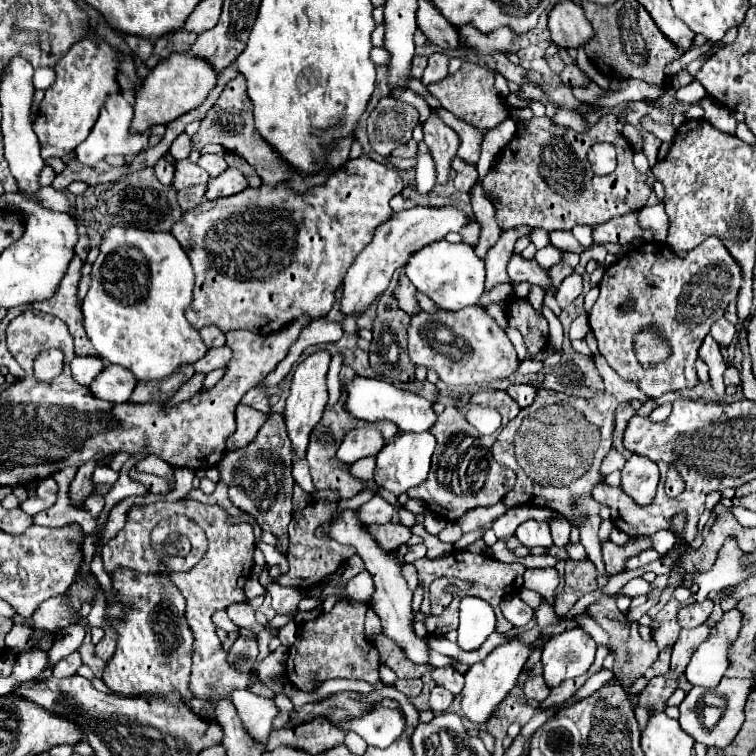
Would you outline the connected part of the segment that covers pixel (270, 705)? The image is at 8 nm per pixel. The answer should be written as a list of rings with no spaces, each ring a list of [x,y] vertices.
[[[233,690],[233,704],[247,728],[247,732],[261,744],[267,744],[271,722],[277,716],[277,706],[273,700],[257,696],[249,690]]]

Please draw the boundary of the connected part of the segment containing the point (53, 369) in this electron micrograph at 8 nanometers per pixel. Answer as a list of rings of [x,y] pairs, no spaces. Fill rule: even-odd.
[[[45,350],[35,360],[35,376],[43,382],[49,382],[55,376],[59,376],[61,368],[63,368],[63,354],[59,350]]]

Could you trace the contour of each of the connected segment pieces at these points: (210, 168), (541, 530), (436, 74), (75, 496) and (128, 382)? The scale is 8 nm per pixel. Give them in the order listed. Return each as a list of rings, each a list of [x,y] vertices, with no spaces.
[[[201,154],[199,160],[197,160],[197,166],[207,170],[211,174],[211,178],[215,178],[215,176],[219,176],[227,168],[227,162],[219,154]]]
[[[525,520],[523,524],[519,524],[519,528],[515,530],[515,536],[519,538],[519,542],[527,548],[535,548],[535,546],[545,546],[551,548],[553,540],[551,540],[551,532],[549,532],[549,524],[547,522],[539,522],[539,520]]]
[[[435,52],[435,54],[429,56],[429,64],[425,68],[425,74],[423,74],[421,82],[425,86],[431,84],[431,82],[439,82],[439,80],[443,80],[449,74],[447,70],[449,70],[449,56]]]
[[[95,460],[85,462],[85,464],[77,470],[75,478],[73,478],[71,484],[69,484],[69,500],[71,500],[71,504],[73,504],[77,510],[83,508],[85,498],[91,496],[91,492],[95,490],[95,484],[93,484],[93,480],[91,480],[95,468],[97,468],[97,462],[95,462]]]
[[[107,364],[103,372],[99,372],[97,378],[89,384],[89,392],[93,392],[93,396],[101,400],[121,404],[129,400],[135,384],[137,380],[129,370],[115,364]]]

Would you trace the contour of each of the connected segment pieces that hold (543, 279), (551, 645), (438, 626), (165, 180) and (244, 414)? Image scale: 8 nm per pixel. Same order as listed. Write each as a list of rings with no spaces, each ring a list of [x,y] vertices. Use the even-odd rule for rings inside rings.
[[[513,254],[507,272],[515,282],[529,282],[531,286],[539,286],[543,292],[553,290],[547,270],[543,270],[535,260],[523,260],[519,254]]]
[[[581,626],[553,636],[543,646],[543,678],[549,688],[559,686],[567,678],[581,676],[595,658],[597,644]]]
[[[457,598],[453,600],[453,604],[439,616],[427,616],[427,630],[431,636],[441,636],[447,634],[451,630],[457,630],[459,624],[459,614],[457,614]]]
[[[161,158],[161,160],[157,162],[157,166],[155,166],[155,174],[157,174],[157,180],[159,180],[161,184],[169,186],[171,180],[174,178],[174,167],[172,164],[169,164],[165,158]]]
[[[239,404],[237,406],[237,432],[227,440],[227,448],[237,450],[237,448],[243,448],[245,444],[253,442],[265,420],[267,420],[265,414],[257,412],[255,408],[249,408],[245,404]]]

